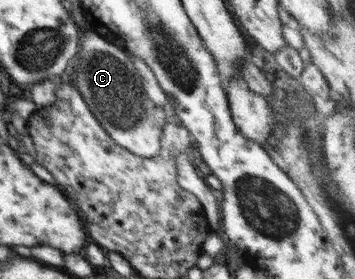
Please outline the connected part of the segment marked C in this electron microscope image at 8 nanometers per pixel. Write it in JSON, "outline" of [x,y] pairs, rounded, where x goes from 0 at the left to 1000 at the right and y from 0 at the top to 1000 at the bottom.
{"outline":[[[239,108],[237,125],[228,186],[217,194],[208,222],[217,265],[214,305],[251,394],[330,516],[394,563],[425,570],[442,559],[451,541],[451,487],[459,452],[468,448],[465,398],[456,384],[442,384],[406,333],[397,272],[352,179],[341,186],[330,161],[285,136],[262,108]]]}

